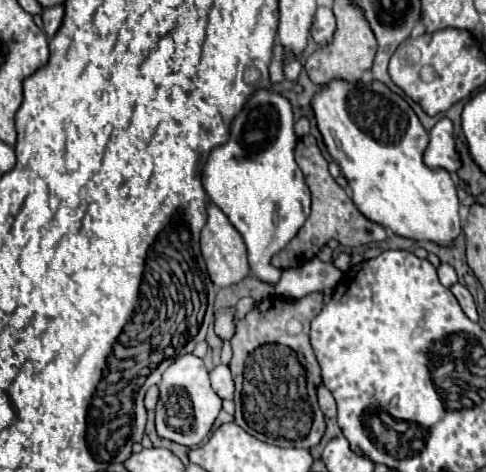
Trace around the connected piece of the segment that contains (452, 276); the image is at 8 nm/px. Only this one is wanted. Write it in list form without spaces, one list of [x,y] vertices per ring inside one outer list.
[[[440,263],[440,265],[438,265],[438,277],[440,277],[440,283],[442,283],[444,287],[452,287],[452,285],[456,283],[456,271],[454,271],[454,267],[448,265],[448,263]]]

